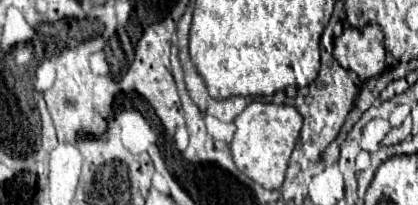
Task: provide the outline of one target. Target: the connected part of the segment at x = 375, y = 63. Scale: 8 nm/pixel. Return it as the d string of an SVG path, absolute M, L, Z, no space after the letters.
M378 24L364 28L344 28L342 36L334 38L334 58L346 70L358 74L360 80L374 78L386 70L384 34Z

